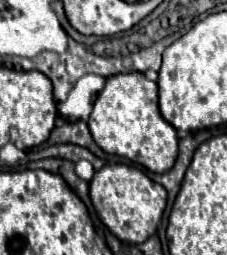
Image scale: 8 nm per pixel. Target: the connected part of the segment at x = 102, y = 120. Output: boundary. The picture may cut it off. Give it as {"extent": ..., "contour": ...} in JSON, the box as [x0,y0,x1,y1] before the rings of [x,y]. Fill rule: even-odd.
{"extent":[88,72,178,172],"contour":[[[140,72],[114,74],[94,102],[88,120],[94,142],[108,154],[130,158],[150,172],[168,172],[178,154],[178,134],[158,110],[158,84]]]}

